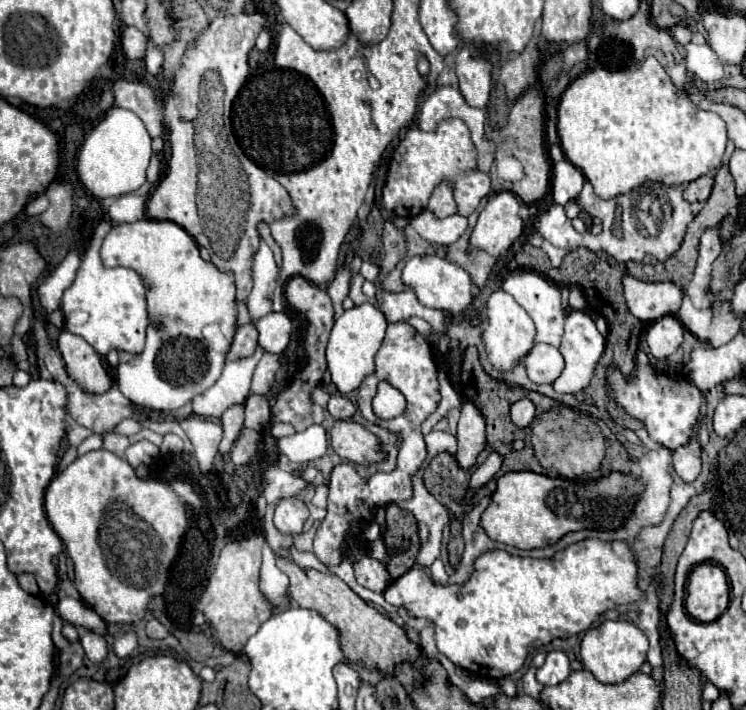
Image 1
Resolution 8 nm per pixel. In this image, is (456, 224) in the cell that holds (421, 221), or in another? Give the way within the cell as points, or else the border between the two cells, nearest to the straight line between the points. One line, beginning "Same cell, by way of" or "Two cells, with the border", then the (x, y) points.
Same cell, by way of (439, 228)

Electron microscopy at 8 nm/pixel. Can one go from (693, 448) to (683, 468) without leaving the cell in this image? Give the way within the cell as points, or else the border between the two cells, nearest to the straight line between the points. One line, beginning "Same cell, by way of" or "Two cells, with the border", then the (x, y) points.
Same cell, by way of (688, 458)

